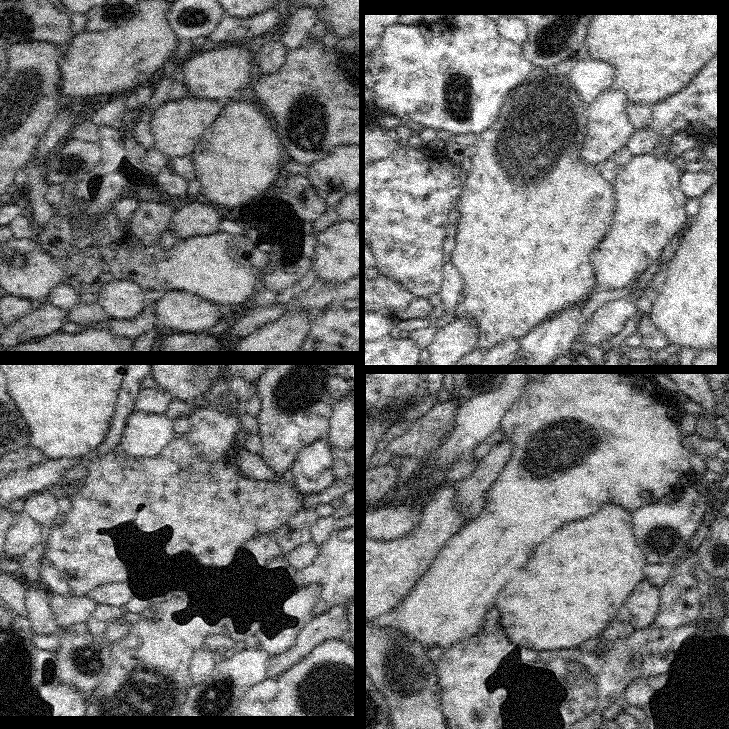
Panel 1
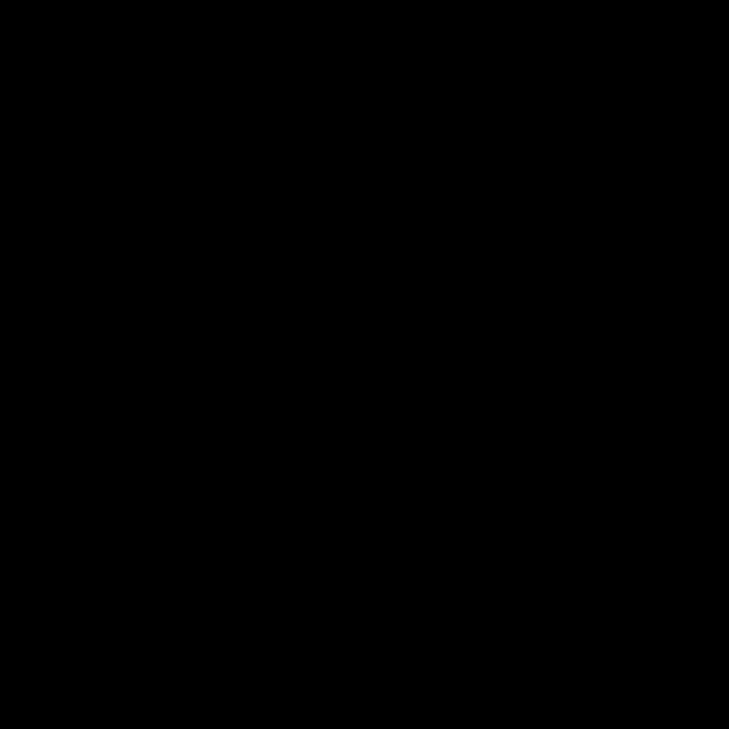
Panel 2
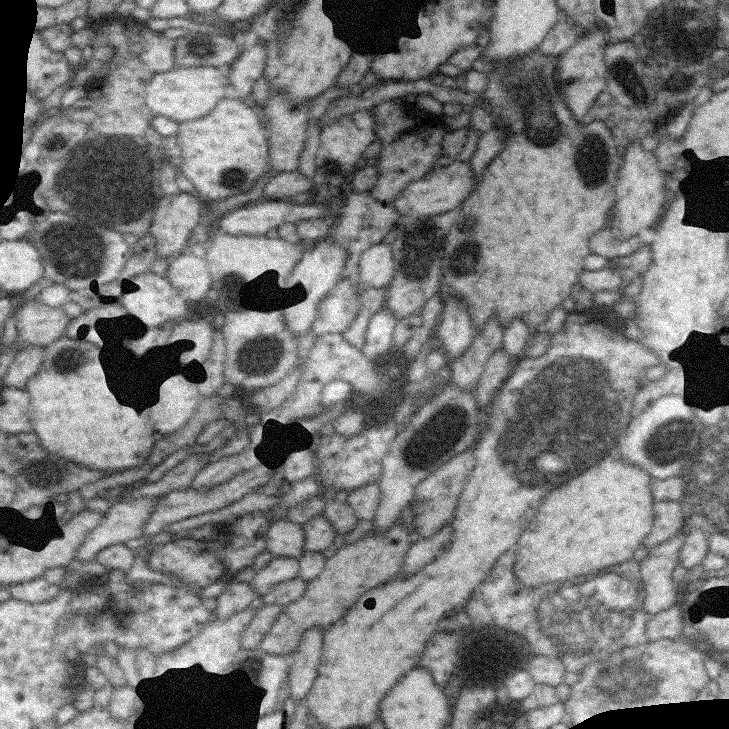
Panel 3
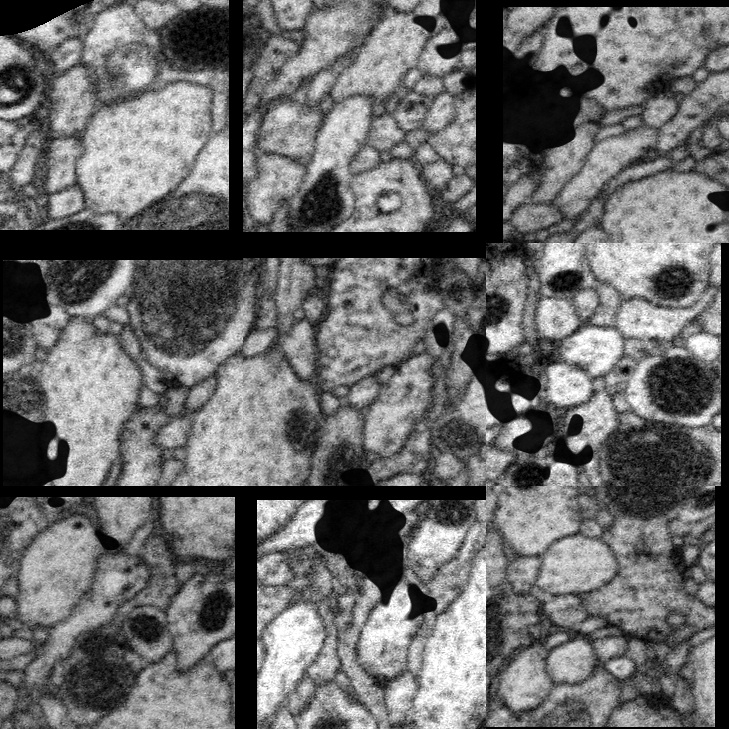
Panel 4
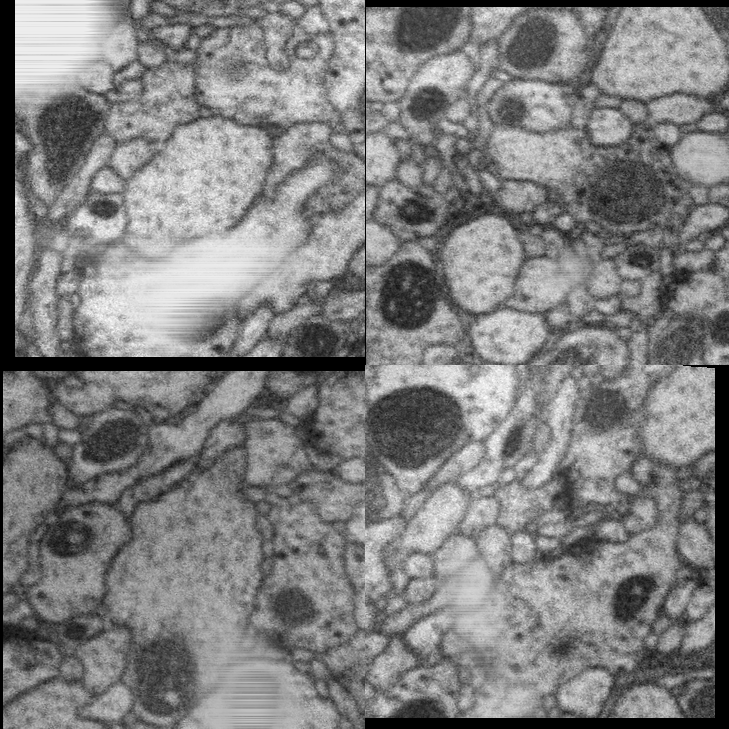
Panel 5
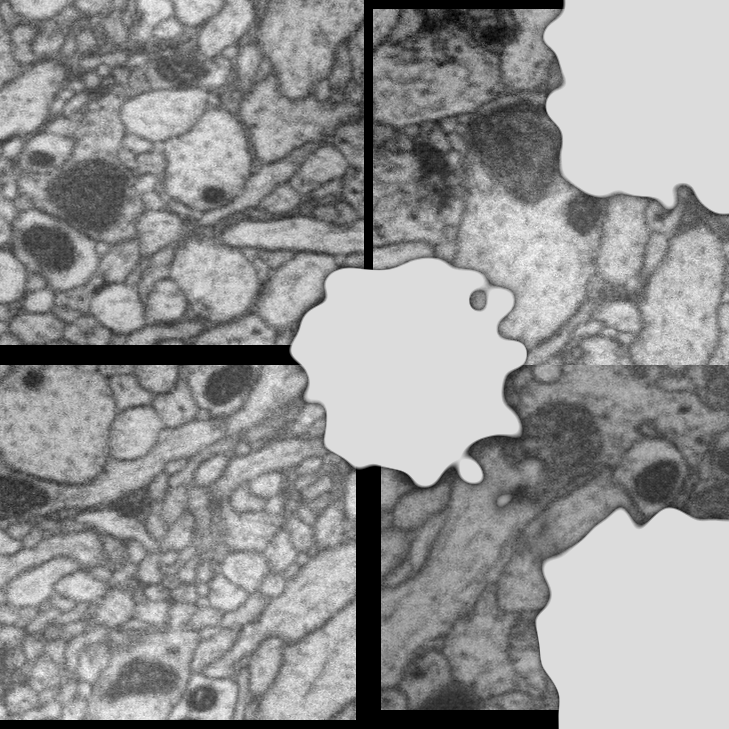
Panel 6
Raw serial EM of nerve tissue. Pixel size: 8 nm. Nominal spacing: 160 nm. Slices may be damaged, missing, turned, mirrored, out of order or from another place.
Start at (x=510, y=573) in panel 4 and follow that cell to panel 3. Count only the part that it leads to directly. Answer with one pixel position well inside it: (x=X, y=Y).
(x=243, y=74)

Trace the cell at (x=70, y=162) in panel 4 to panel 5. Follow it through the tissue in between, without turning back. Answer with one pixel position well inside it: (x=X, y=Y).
(x=126, y=157)

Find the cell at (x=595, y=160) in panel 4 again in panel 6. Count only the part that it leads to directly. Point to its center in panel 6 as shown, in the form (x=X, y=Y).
(x=30, y=589)

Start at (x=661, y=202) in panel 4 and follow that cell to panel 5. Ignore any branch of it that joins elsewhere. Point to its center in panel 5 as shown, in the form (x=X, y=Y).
(x=661, y=43)

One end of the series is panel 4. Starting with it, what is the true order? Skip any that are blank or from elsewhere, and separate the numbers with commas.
4, 3, 6, 1, 5

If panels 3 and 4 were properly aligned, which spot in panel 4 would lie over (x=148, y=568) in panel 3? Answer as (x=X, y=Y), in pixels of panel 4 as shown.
(x=599, y=94)

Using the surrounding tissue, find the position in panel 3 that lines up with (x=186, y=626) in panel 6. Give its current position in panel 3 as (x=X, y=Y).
(x=237, y=594)

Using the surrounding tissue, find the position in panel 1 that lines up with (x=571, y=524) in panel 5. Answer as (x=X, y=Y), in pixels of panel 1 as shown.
(x=166, y=602)

